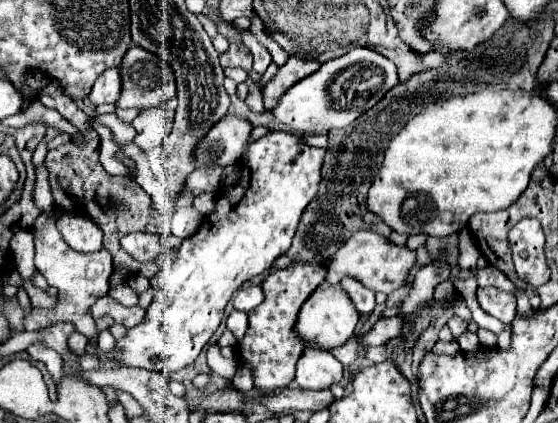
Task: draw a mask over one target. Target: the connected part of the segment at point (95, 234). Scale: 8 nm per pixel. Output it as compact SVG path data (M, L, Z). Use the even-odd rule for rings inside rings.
M68 212L58 220L58 230L76 252L90 254L102 250L102 230L88 216Z

